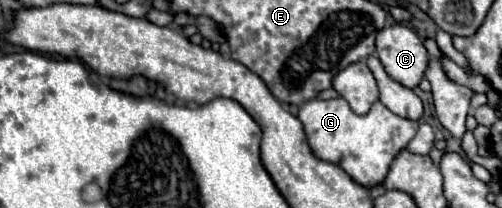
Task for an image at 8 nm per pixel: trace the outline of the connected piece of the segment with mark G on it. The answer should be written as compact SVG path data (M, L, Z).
M343 97L329 101L311 99L299 109L299 119L305 127L305 135L313 153L323 161L339 165L357 183L369 189L383 183L391 161L399 151L407 147L419 129L419 121L403 119L391 113L381 101L375 101L367 115L357 115L351 111Z

